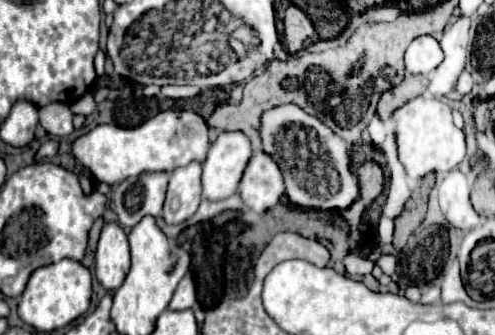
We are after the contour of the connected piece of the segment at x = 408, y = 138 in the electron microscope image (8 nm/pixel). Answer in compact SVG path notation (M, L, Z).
M417 96L391 114L399 162L411 178L423 178L429 172L447 172L459 166L465 156L465 134L453 124L451 108L431 96Z

